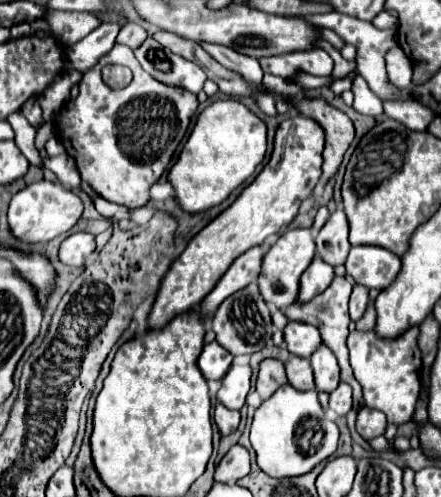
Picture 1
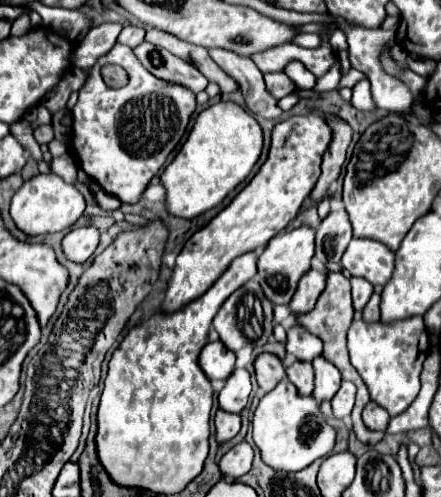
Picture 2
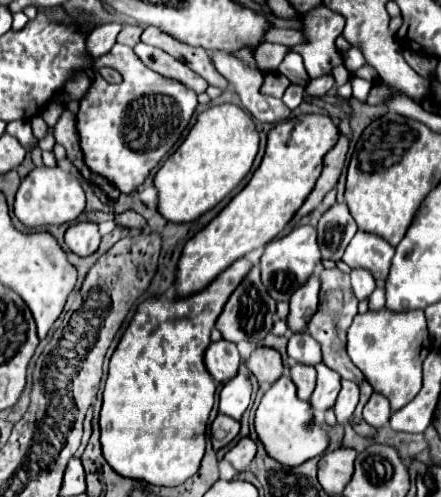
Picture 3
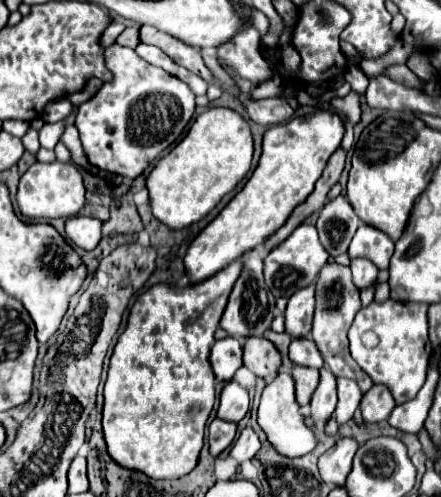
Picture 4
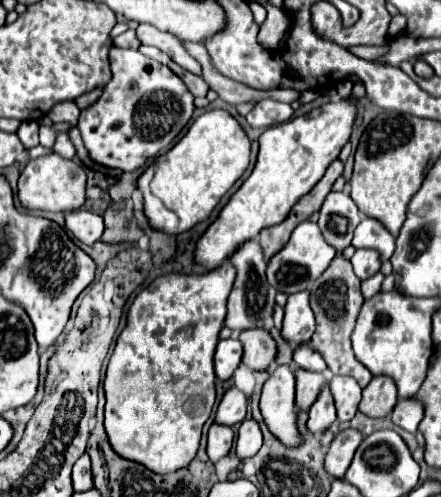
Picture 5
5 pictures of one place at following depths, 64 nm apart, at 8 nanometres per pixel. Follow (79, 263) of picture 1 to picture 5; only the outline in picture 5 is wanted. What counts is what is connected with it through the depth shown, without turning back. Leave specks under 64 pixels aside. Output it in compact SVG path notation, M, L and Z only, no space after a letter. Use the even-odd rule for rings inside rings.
M88 210L68 212L66 214L66 228L78 242L82 242L86 246L92 246L94 242L98 242L104 232L102 218L98 214L88 212Z

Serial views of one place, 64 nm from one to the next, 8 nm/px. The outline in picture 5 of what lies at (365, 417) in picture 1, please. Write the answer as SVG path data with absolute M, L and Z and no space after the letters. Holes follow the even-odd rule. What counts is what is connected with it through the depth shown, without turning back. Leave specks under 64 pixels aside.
M374 376L372 382L362 390L360 412L370 418L384 418L396 406L396 384L388 376Z

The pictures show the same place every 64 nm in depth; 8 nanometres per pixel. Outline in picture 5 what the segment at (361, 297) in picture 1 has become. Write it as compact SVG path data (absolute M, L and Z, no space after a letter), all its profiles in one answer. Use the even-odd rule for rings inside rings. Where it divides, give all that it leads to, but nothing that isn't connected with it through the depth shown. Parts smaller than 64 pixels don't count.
M360 250L356 252L352 258L352 268L354 268L354 274L360 278L360 280L366 280L370 276L374 276L378 270L380 270L380 258L374 254L374 252L368 252L368 250Z

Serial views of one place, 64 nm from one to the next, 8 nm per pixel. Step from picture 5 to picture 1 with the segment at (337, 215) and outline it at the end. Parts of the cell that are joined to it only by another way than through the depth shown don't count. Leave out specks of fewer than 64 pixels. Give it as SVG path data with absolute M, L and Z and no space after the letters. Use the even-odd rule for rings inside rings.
M336 210L316 238L316 254L328 260L328 264L340 266L346 262L348 252L350 252L348 220L344 210Z

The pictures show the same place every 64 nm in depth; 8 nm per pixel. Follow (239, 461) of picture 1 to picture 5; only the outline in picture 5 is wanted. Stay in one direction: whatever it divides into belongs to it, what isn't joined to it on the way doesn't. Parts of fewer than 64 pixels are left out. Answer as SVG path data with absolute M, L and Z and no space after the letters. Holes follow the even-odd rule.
M252 418L244 420L236 438L236 456L240 460L246 460L254 456L260 450L260 446L262 446L262 432L258 424Z

